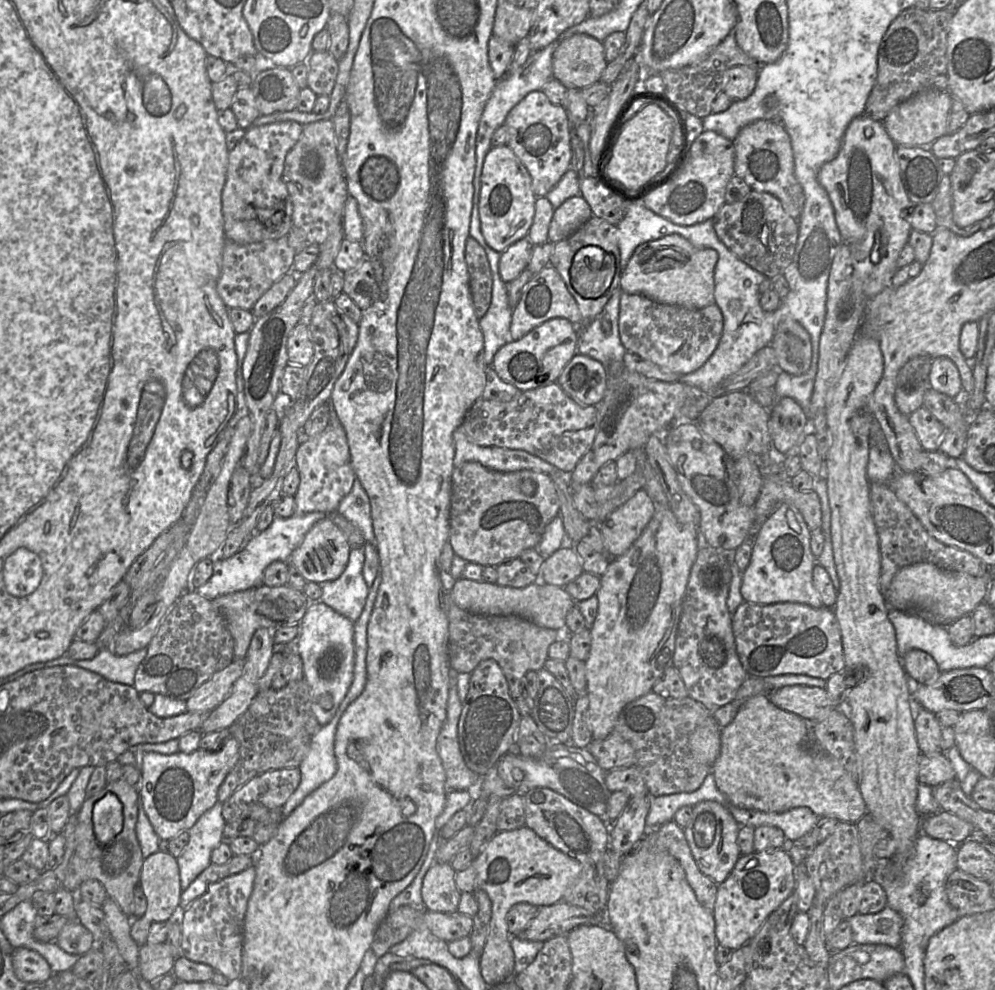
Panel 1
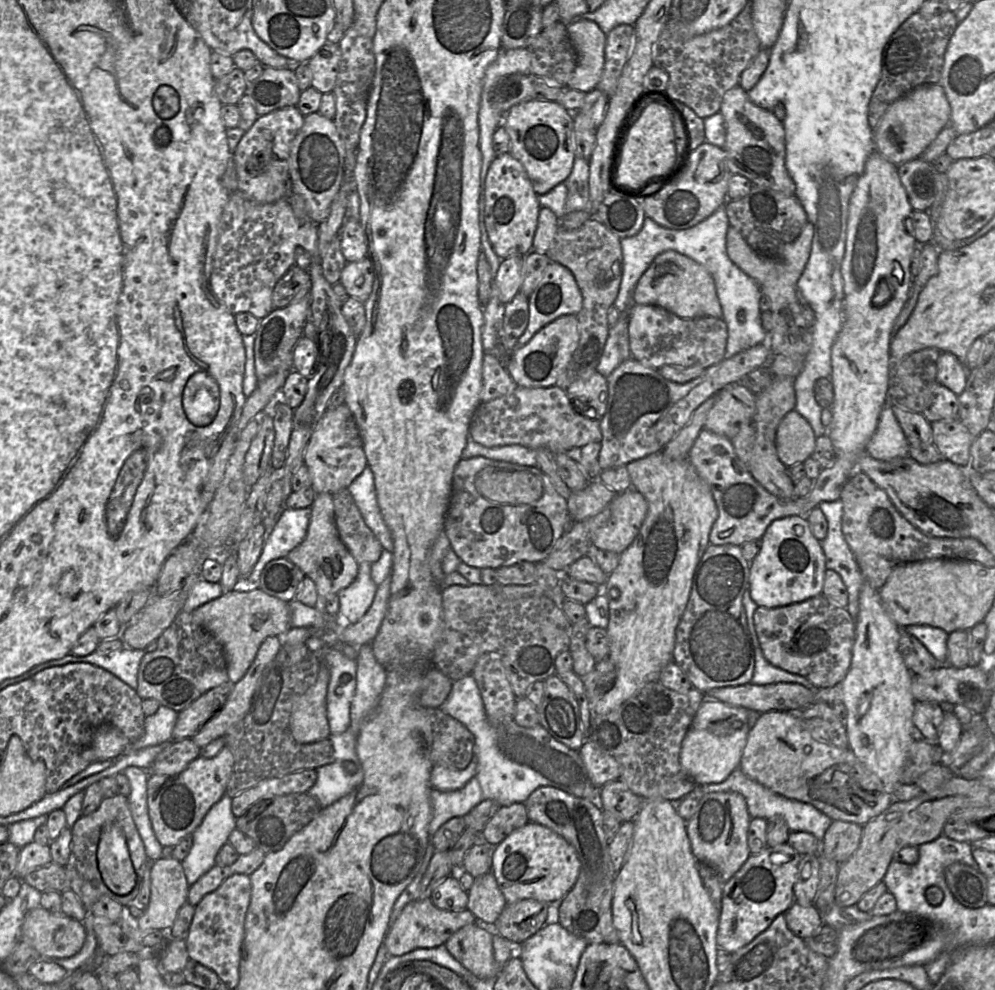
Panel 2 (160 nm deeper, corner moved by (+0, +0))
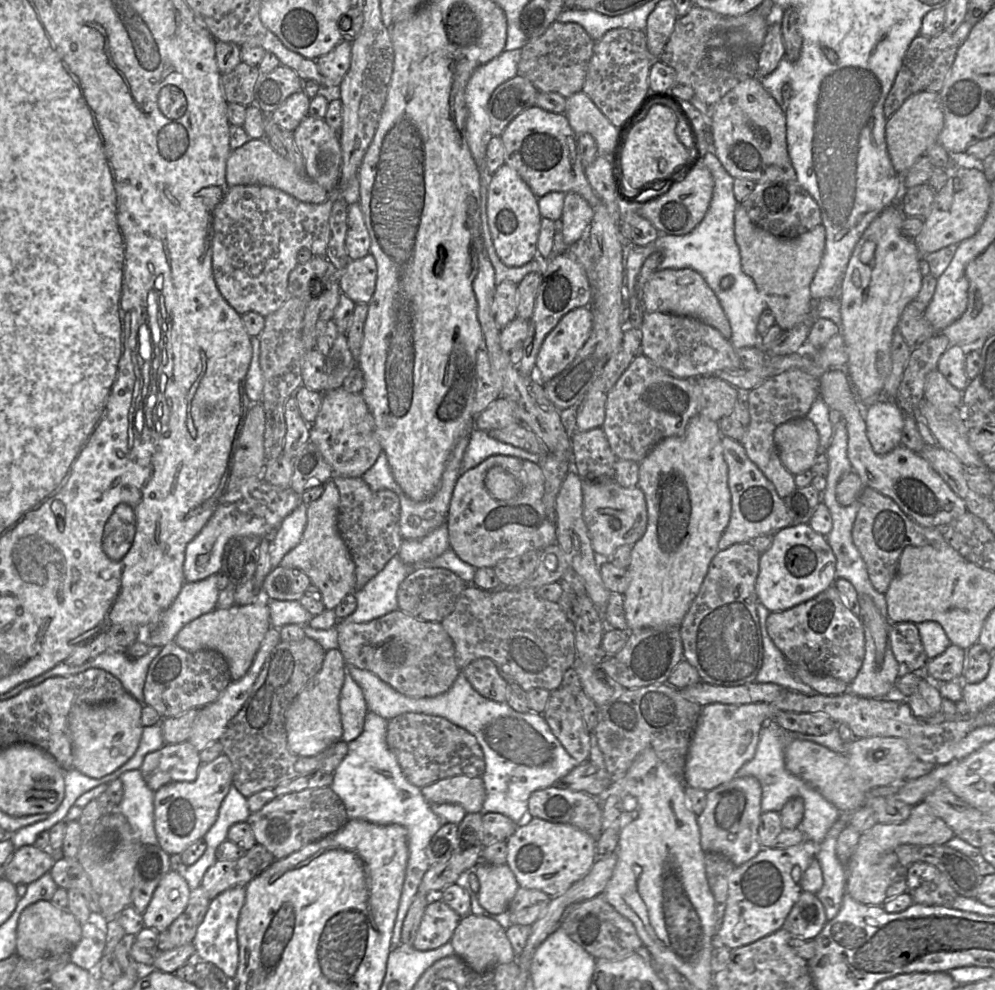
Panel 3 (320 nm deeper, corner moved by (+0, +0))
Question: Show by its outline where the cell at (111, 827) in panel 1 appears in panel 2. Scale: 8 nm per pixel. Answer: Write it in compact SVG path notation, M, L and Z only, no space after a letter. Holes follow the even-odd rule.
M107 823L102 827L97 860L103 881L114 894L127 895L134 889L137 875L118 824Z

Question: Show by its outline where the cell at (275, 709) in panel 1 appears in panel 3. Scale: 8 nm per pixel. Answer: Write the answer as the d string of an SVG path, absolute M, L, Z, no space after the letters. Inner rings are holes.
M304 637L300 641L292 641L292 642L284 642L280 641L277 646L272 650L268 658L266 659L253 687L252 690L246 699L245 703L241 707L241 709L236 713L236 715L228 722L226 725L226 728L218 741L222 745L222 753L225 754L231 761L232 767L233 767L233 777L232 777L232 784L237 788L237 790L246 798L250 797L251 795L264 790L268 788L274 788L284 782L287 782L291 779L294 779L298 776L306 775L309 773L313 773L316 771L322 771L327 773L333 773L336 768L340 765L340 763L343 761L345 756L348 753L348 744L345 741L338 741L334 744L332 744L330 747L328 747L323 752L315 755L315 756L309 756L309 757L303 757L298 756L296 754L293 754L290 752L287 746L287 735L286 735L286 729L285 729L285 714L293 700L297 697L297 695L301 692L301 690L306 686L306 684L316 675L316 673L321 669L321 666L324 661L326 651L323 649L323 647L315 640Z

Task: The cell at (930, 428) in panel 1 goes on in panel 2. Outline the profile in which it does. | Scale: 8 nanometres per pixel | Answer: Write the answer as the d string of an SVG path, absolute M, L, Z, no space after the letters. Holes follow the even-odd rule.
M957 419L931 423L932 443L941 458L959 467L970 466L970 448L976 439Z

